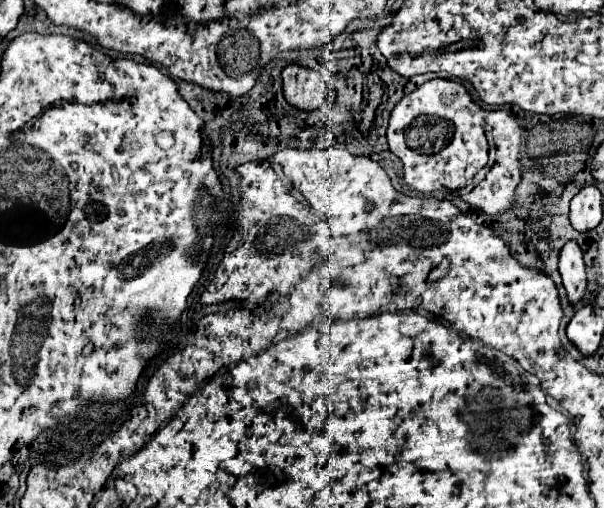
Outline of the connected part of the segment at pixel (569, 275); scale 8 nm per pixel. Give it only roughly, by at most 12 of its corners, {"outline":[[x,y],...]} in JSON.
{"outline":[[576,241],[560,251],[560,275],[570,305],[586,293],[586,267]]}

